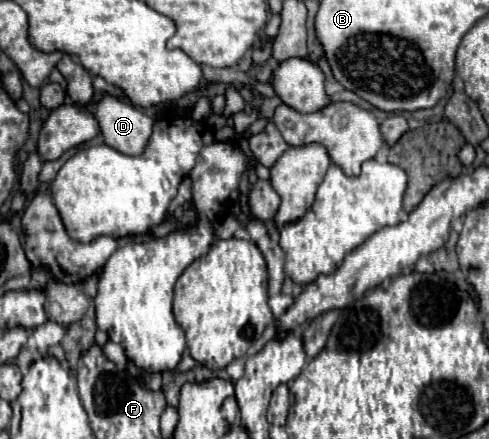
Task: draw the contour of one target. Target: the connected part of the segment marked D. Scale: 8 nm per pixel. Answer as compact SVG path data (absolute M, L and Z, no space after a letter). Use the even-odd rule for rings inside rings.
M104 96L94 112L104 142L122 154L140 154L152 134L152 118L126 100Z

